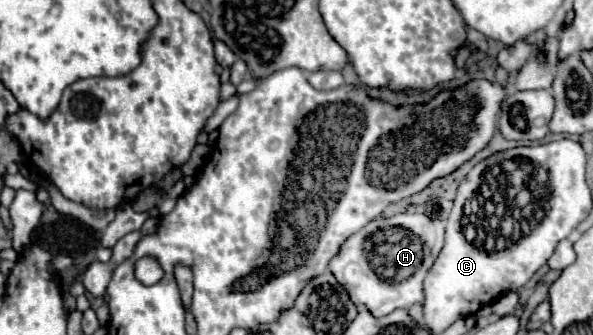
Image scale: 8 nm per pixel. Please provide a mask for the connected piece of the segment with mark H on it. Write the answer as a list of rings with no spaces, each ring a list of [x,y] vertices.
[[[398,213],[394,217],[378,217],[350,235],[340,253],[328,263],[330,273],[344,287],[356,307],[366,307],[374,317],[384,317],[394,309],[408,309],[424,299],[424,279],[444,247],[444,223],[424,213]]]

